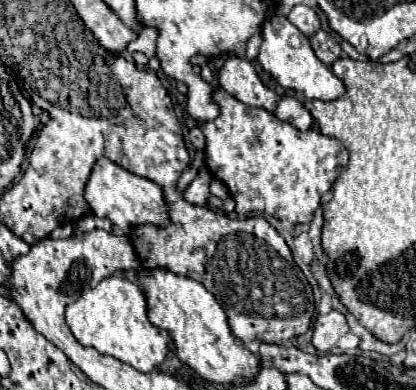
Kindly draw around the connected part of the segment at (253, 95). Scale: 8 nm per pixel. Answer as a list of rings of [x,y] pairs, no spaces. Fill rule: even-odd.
[[[231,55],[217,75],[221,89],[213,95],[213,101],[219,105],[219,115],[199,125],[205,135],[205,165],[209,173],[227,185],[241,217],[259,211],[287,219],[293,225],[309,223],[321,197],[347,165],[347,149],[339,139],[323,135],[317,127],[299,131],[291,123],[275,119],[269,111],[275,109],[277,95],[261,83],[251,61]]]

